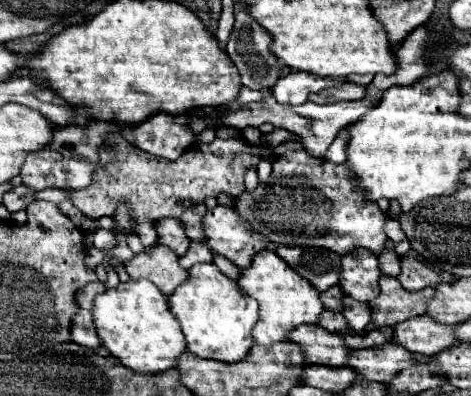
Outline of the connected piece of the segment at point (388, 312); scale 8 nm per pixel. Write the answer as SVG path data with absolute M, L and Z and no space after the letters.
M383 275L381 277L381 293L377 301L369 303L373 309L373 325L375 327L393 327L401 321L407 321L409 317L425 315L427 303L433 299L435 289L425 287L421 291L407 291L401 287L401 283L393 277Z

